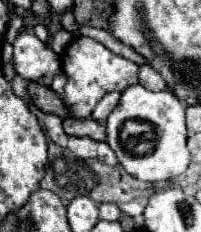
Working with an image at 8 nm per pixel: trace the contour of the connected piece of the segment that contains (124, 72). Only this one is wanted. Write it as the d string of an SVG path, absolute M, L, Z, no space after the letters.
M75 37L61 55L61 69L67 77L63 103L73 117L91 117L95 105L109 91L125 91L137 83L137 63L111 53L91 37Z

